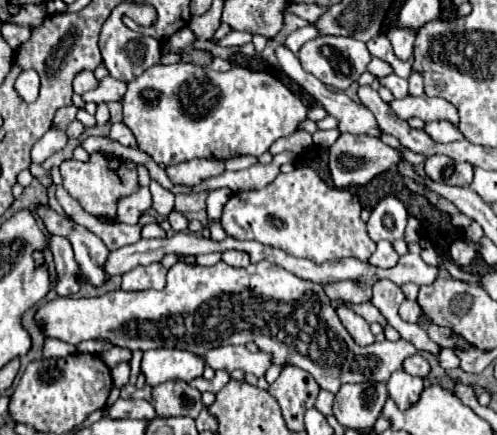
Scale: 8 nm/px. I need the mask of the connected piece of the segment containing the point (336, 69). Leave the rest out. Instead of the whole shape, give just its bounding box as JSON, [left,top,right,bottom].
[298,37,372,89]

